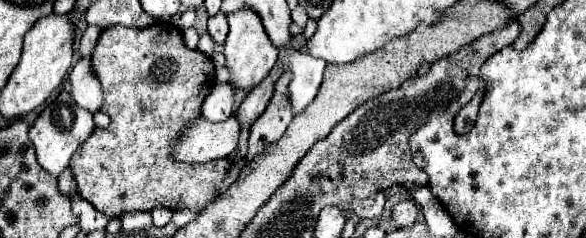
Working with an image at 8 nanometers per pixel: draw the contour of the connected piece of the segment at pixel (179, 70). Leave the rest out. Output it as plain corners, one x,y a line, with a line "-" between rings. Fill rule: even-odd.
158,21
144,29
120,25
104,29
92,53
92,69
104,87
104,105
100,111
110,117
110,125
96,127
70,161
70,169
78,183
78,193
110,217
120,217
126,211
152,211
154,207
166,207
172,211
204,209
208,203
212,203
232,163
228,159
214,159
208,163
180,163
172,157
174,139
178,139
182,129
200,117
202,101
210,93
208,81
212,79
214,85
212,59
198,49
188,49
184,45
182,31
172,23

